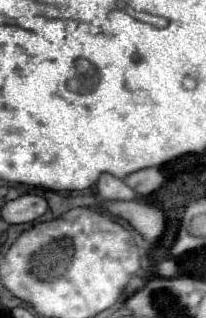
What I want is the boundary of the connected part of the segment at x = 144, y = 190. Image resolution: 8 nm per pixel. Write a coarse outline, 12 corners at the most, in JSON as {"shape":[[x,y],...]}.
{"shape":[[145,168],[125,178],[139,196],[163,186],[159,168]]}

